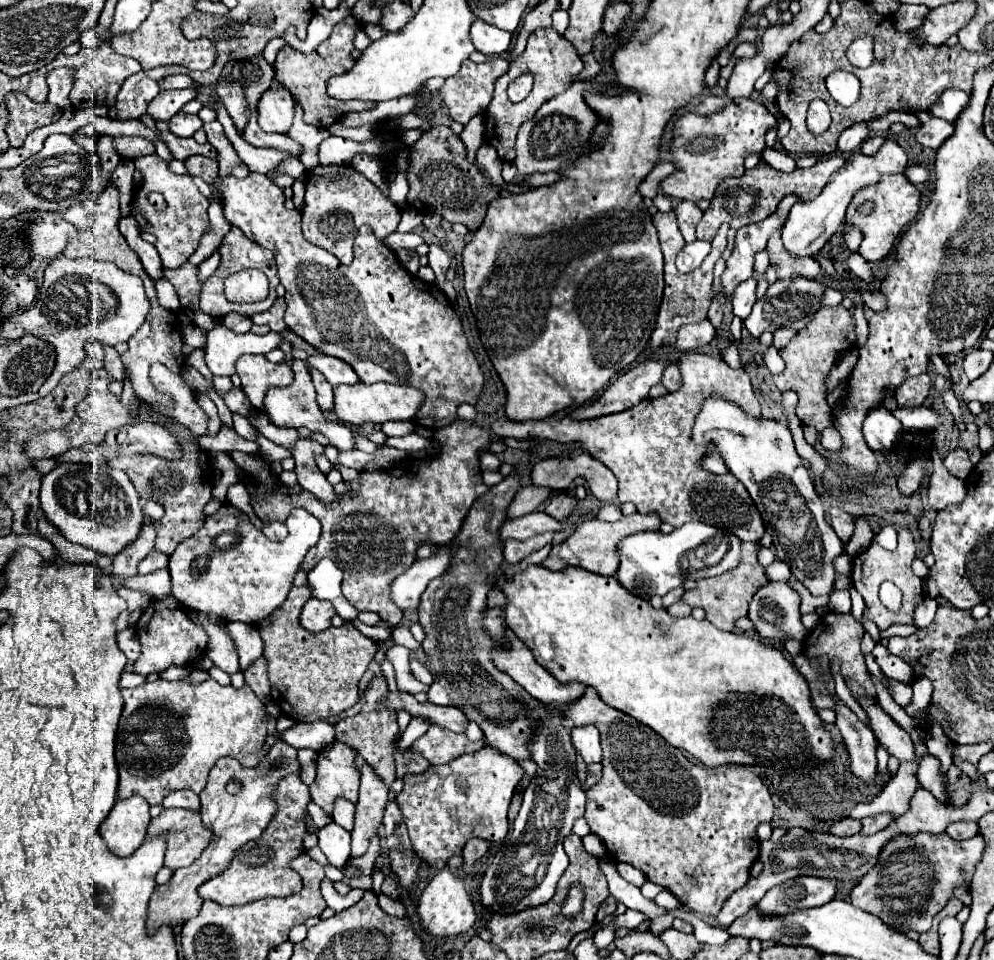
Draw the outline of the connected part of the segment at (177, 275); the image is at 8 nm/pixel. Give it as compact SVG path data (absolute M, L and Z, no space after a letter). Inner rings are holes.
M183 263L179 269L165 269L165 279L175 287L179 301L181 301L181 309L185 311L185 315L193 321L193 325L197 325L203 331L211 331L217 321L211 319L209 315L205 315L203 311L199 311L199 283L197 283L197 267Z

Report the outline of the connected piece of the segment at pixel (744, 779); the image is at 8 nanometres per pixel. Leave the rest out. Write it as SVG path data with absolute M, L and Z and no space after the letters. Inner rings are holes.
M587 687L587 691L585 691L579 699L575 699L575 703L569 703L567 707L563 707L563 715L565 715L565 719L571 719L575 727L579 727L579 725L583 727L583 723L593 723L593 725L599 729L599 733L601 733L601 745L603 745L603 761L601 761L601 763L603 763L603 777L601 777L601 781L599 781L597 785L593 785L593 787L587 791L585 821L589 823L591 831L601 837L601 841L605 843L605 847L607 847L607 851L611 853L611 857L617 859L617 861L623 861L623 863L629 863L629 865L641 869L641 871L645 873L645 877L649 877L649 881L667 887L667 889L679 899L679 903L685 905L685 907L689 907L691 911L695 911L695 913L699 913L699 915L709 915L709 917L711 917L711 915L717 915L719 909L721 909L721 905L723 905L723 901L725 901L733 891L741 889L741 887L747 883L747 879L749 879L749 869L751 869L751 865L755 863L755 859L759 857L757 825L763 823L763 821L771 821L771 817L773 817L775 805L773 805L771 793L769 793L769 789L763 785L763 781L761 781L755 773L751 773L751 771L747 771L747 769L731 769L731 767L727 767L727 769L705 769L705 767L701 767L701 765L697 765L697 763L691 765L691 767L683 767L683 765L681 765L681 751L679 751L679 749L671 747L667 741L661 739L661 735L657 735L657 733L655 733L653 729L649 729L647 725L635 721L635 719L629 717L627 713L617 711L617 709L605 705L605 703L599 699L599 695L597 695L597 691L595 691L593 687Z

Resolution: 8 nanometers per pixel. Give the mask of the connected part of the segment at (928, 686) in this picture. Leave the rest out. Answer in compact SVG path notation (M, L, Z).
M917 677L911 687L913 687L913 701L905 709L909 715L919 713L921 709L925 709L931 703L931 693L933 693L933 683L927 677Z

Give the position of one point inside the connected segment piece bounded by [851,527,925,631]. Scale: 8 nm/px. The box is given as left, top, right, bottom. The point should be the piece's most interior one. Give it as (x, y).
(870, 568)

